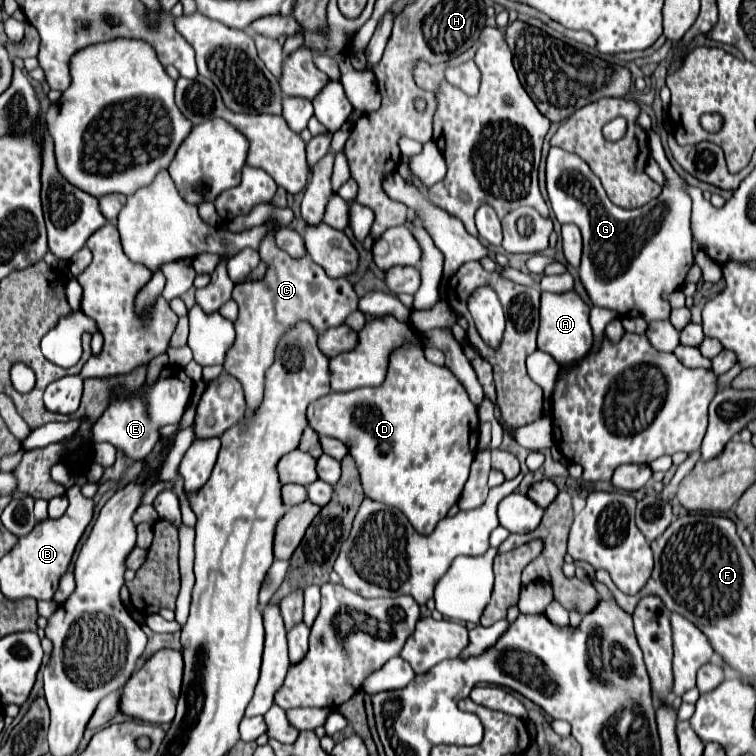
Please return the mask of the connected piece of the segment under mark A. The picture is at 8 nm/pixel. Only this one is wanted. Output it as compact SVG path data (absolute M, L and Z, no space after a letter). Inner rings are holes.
M572 290L570 292L562 292L562 294L542 292L542 304L540 304L539 308L540 330L538 330L538 348L542 352L548 352L558 364L568 364L572 360L578 360L578 358L572 358L572 356L584 356L586 350L594 344L594 340L592 340L592 328L588 324L588 314L590 314L590 308Z

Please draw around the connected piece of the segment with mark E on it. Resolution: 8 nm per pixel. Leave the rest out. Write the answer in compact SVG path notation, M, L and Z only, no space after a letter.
M166 366L160 372L160 378L152 388L148 388L146 396L140 390L130 400L112 400L112 404L106 408L106 412L96 420L96 426L90 428L90 440L92 442L110 442L118 450L122 450L126 456L134 460L144 460L146 454L154 448L160 434L158 428L166 424L178 424L188 400L192 396L194 382L186 376L186 372L180 366Z

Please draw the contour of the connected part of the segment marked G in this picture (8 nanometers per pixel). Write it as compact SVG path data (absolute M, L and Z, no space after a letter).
M648 132L648 146L654 160L666 174L668 186L658 198L642 208L624 210L614 206L604 194L600 180L596 180L590 172L588 164L562 148L550 148L548 152L546 192L556 220L560 224L572 222L582 232L584 252L580 282L592 304L614 310L620 316L640 316L646 322L652 322L666 320L670 316L672 308L668 296L684 284L694 260L690 232L692 200L682 188L684 180L672 170L656 132Z

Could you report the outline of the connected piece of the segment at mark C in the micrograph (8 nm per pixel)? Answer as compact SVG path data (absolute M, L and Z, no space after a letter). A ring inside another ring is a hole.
M266 236L260 244L260 258L268 264L266 276L260 282L234 286L232 300L238 304L238 318L234 322L236 340L224 356L224 370L238 378L244 388L246 416L252 416L262 402L266 370L272 366L278 340L288 332L288 328L294 328L304 320L318 332L324 332L332 326L344 324L346 316L358 310L358 296L348 278L328 278L308 255L291 258L276 248L274 236Z

